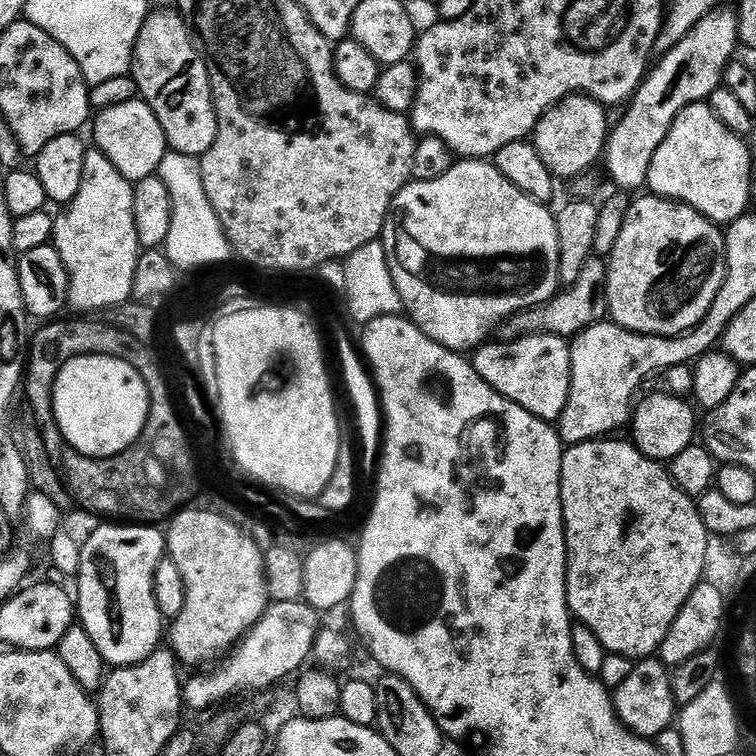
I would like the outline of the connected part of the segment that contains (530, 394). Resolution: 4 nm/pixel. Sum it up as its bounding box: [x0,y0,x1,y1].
[471,334,570,421]

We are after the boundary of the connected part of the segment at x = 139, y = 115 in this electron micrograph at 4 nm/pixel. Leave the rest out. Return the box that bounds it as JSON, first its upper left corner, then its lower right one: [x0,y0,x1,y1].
[91,98,170,182]

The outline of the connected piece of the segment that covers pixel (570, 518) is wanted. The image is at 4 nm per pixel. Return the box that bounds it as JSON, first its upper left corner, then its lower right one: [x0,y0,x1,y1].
[562,438,710,662]

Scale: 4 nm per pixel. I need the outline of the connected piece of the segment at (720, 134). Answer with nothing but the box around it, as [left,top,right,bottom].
[648,103,751,226]

